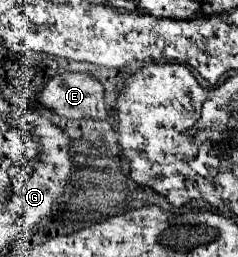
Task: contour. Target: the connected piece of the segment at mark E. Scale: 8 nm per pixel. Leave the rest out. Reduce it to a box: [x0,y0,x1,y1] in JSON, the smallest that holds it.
[37,73,105,119]

